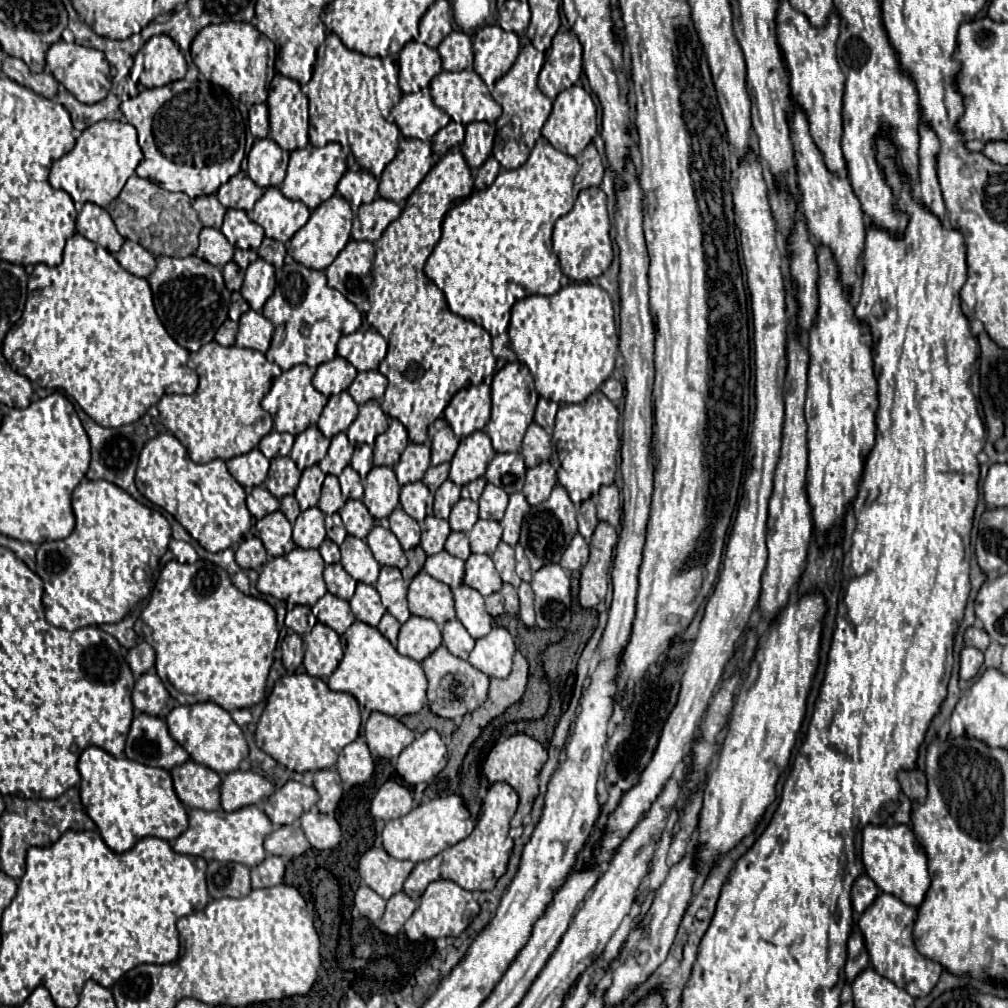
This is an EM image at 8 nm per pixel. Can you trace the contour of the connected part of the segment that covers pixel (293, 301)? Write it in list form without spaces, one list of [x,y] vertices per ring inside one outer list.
[[[288,262],[276,270],[276,290],[274,296],[270,296],[270,300],[264,304],[262,314],[274,324],[274,336],[266,358],[276,362],[282,370],[296,364],[316,368],[330,362],[336,356],[338,338],[356,332],[362,322],[358,308],[338,290],[326,284],[326,274],[322,270],[312,270],[298,262]]]

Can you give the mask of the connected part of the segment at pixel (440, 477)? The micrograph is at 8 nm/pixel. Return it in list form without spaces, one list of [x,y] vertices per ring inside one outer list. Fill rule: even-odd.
[[[438,464],[438,466],[430,466],[422,478],[422,482],[430,488],[430,492],[436,492],[440,488],[440,484],[444,480],[448,480],[448,472],[450,472],[450,464]]]

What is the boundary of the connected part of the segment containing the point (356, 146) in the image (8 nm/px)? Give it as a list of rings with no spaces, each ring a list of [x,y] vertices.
[[[328,34],[325,45],[325,55],[316,62],[310,82],[302,86],[302,91],[310,100],[310,144],[324,146],[326,142],[340,142],[342,149],[348,154],[350,170],[354,172],[366,170],[376,178],[380,178],[386,164],[396,156],[400,140],[398,126],[386,120],[392,106],[398,104],[402,98],[398,85],[398,65],[390,56],[385,58],[364,56],[360,52],[348,50],[336,34]]]

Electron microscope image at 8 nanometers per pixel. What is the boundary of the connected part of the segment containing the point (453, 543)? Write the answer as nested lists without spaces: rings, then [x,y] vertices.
[[[450,532],[446,546],[444,546],[452,556],[458,556],[462,560],[466,560],[470,556],[470,542],[468,542],[468,534],[466,532]]]

